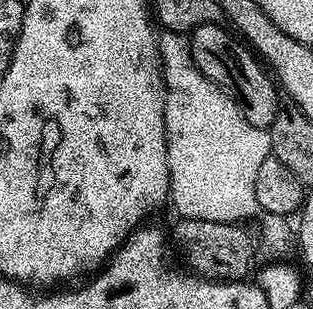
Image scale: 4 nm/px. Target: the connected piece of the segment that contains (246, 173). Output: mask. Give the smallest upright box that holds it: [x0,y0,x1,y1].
[165,69,271,222]

